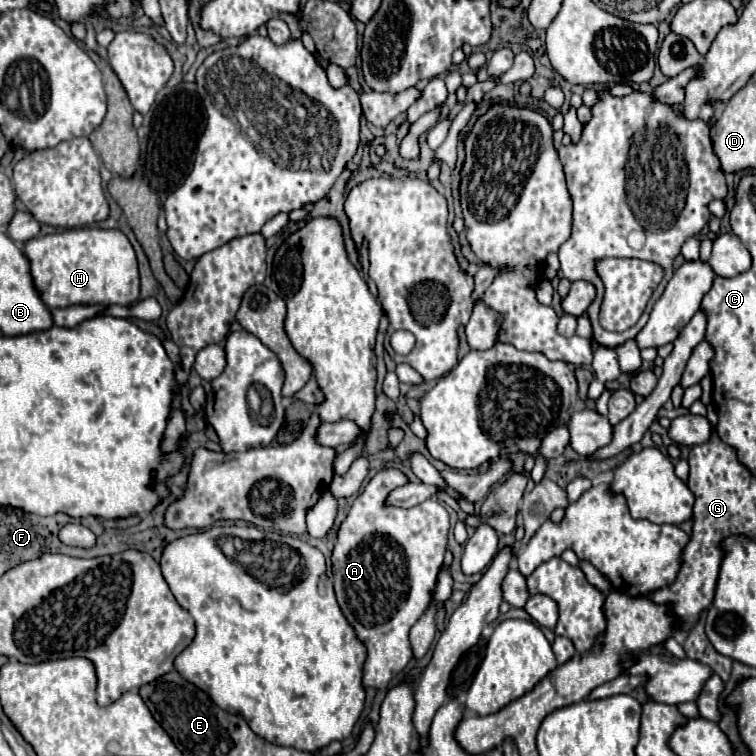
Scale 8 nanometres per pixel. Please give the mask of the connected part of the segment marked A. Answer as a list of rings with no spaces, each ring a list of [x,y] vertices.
[[[398,469],[378,471],[352,503],[344,523],[340,525],[338,541],[332,553],[332,571],[334,571],[332,581],[334,581],[338,605],[346,621],[352,625],[356,637],[368,649],[368,657],[364,661],[362,685],[374,687],[374,689],[388,689],[390,681],[398,673],[402,673],[412,659],[408,633],[410,633],[410,627],[422,617],[422,613],[432,603],[436,577],[444,561],[448,529],[450,529],[448,511],[438,501],[424,501],[410,509],[384,507],[386,495],[404,483],[406,483],[406,475]]]

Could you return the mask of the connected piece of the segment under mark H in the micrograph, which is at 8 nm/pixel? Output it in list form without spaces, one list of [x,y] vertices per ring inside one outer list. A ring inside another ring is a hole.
[[[83,227],[34,237],[24,243],[24,255],[30,261],[34,287],[48,307],[76,303],[116,303],[128,307],[138,299],[140,281],[136,255],[120,229]]]

